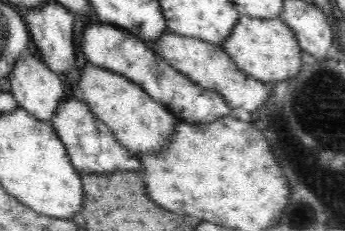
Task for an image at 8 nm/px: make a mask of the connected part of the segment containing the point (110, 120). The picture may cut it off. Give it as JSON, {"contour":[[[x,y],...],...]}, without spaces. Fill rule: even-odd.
{"contour":[[[87,62],[85,67],[81,69],[81,79],[79,79],[79,97],[83,99],[89,106],[91,113],[99,118],[104,125],[109,127],[115,139],[128,148],[128,151],[133,155],[145,155],[151,152],[164,150],[170,142],[170,137],[175,133],[178,119],[174,114],[159,101],[151,98],[139,85],[125,78],[119,73],[111,72],[110,70],[96,67],[90,62]]]}

